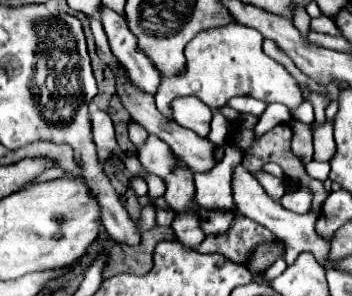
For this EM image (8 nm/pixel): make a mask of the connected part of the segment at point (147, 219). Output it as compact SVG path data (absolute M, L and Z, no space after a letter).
M148 205L148 207L142 211L142 221L138 223L138 229L140 229L140 231L146 231L146 229L150 229L150 227L154 227L154 225L156 225L156 221L154 221L154 207Z

